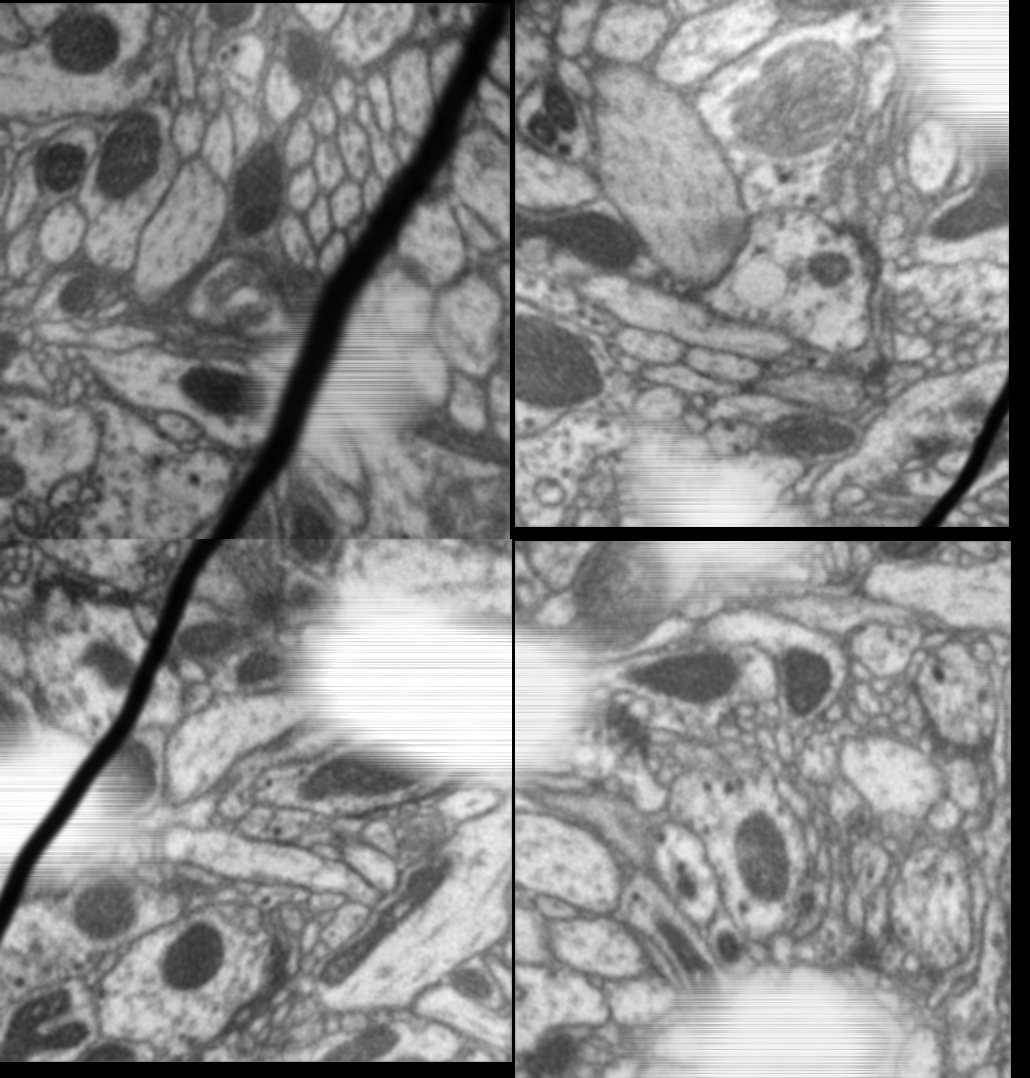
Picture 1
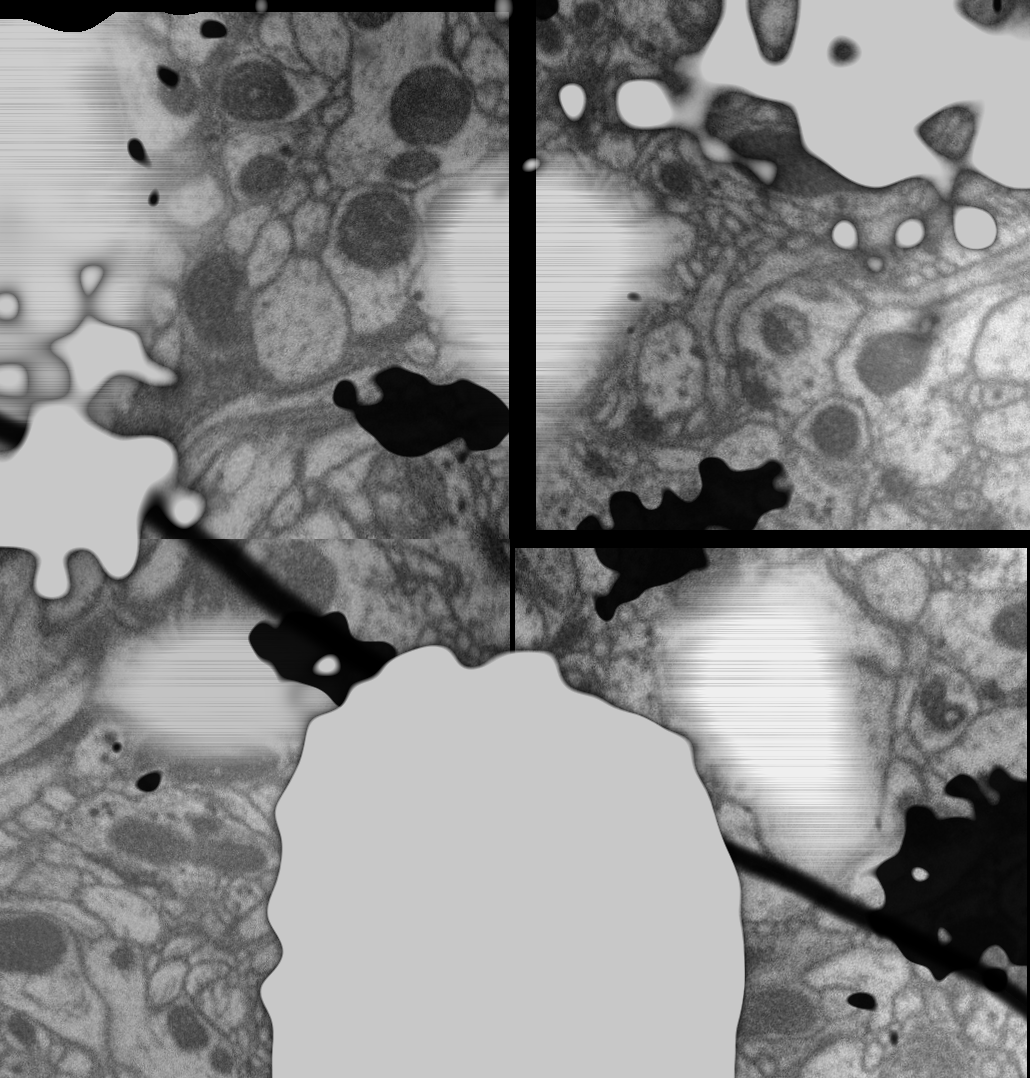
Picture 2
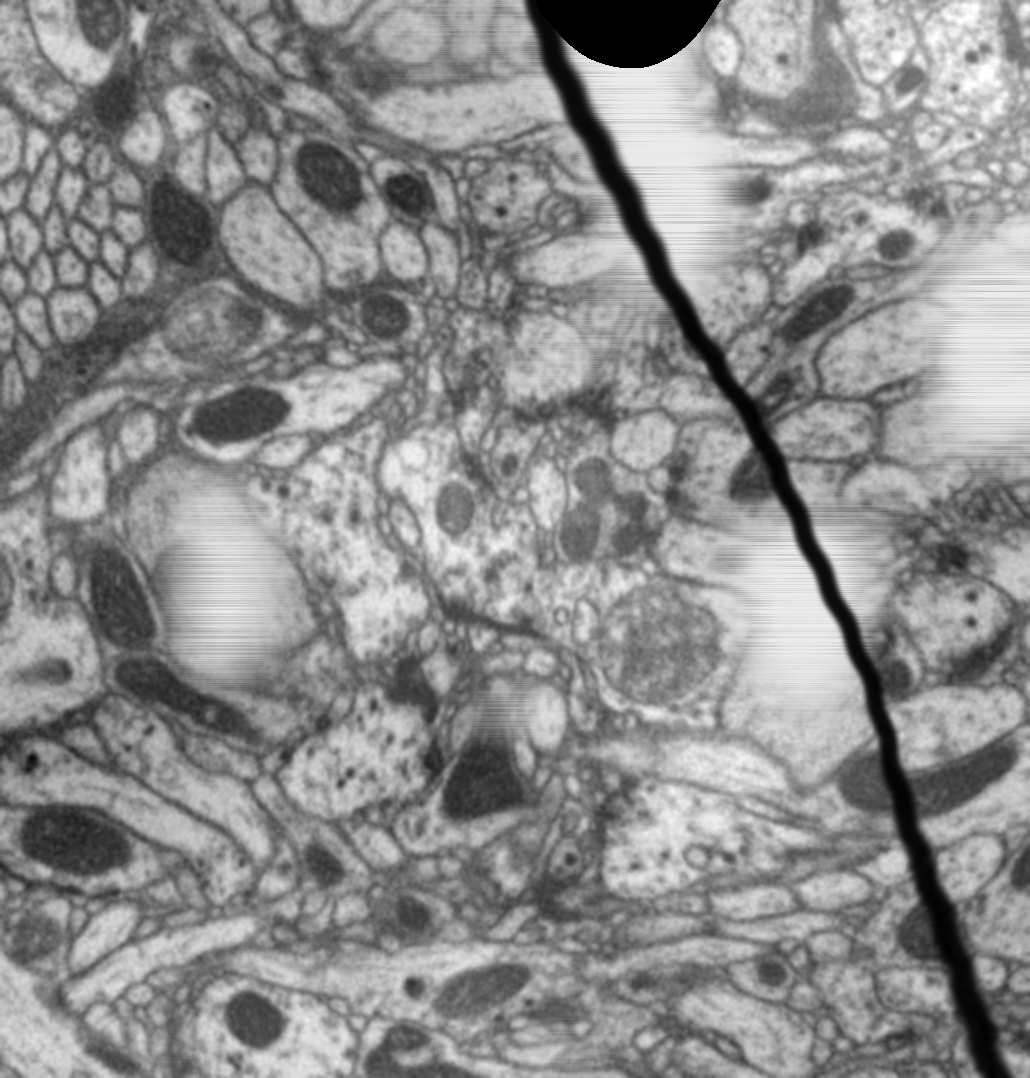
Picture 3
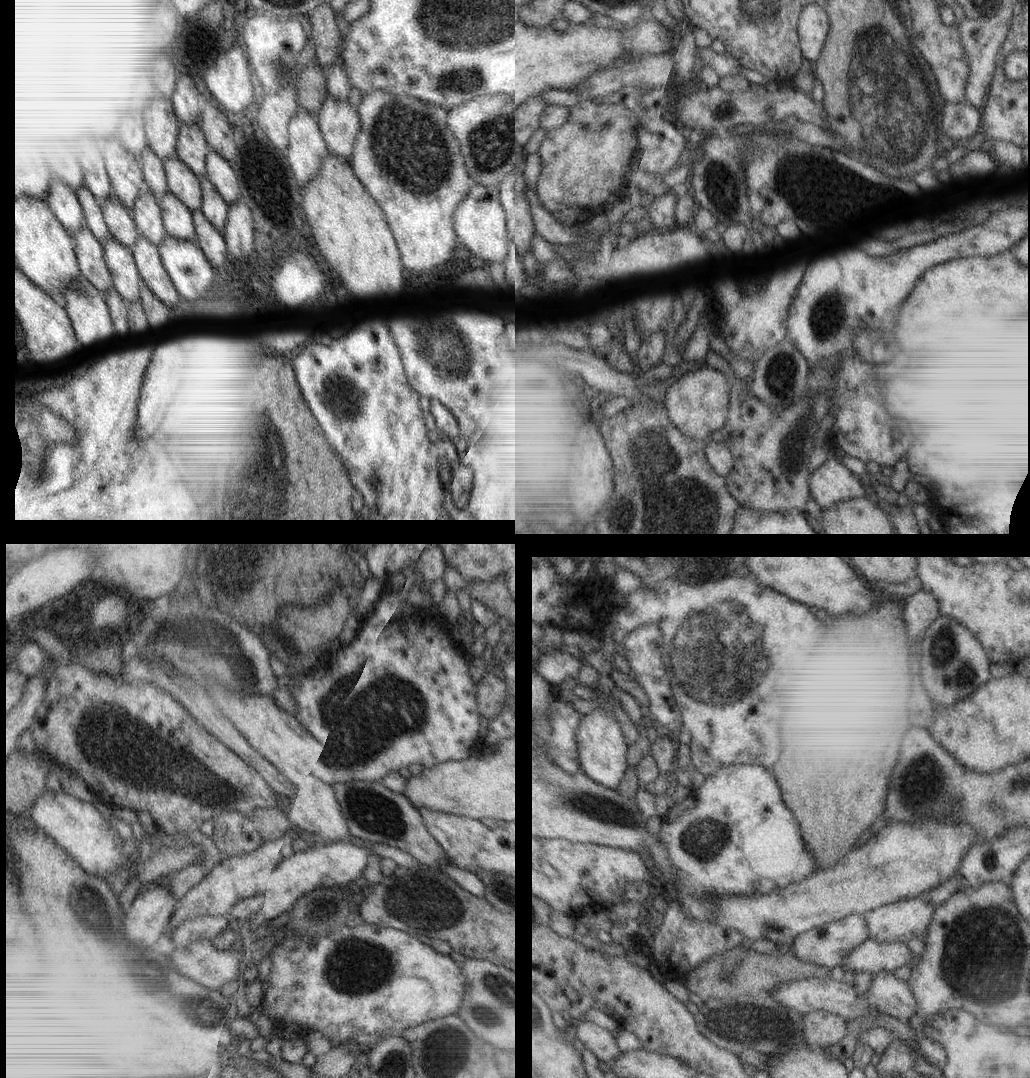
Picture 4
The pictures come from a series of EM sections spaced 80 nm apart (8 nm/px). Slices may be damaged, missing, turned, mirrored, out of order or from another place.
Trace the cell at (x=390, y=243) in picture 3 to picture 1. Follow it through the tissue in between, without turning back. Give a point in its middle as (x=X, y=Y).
(x=62, y=229)

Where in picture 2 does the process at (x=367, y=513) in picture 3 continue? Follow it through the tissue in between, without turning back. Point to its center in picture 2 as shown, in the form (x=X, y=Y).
(x=313, y=577)

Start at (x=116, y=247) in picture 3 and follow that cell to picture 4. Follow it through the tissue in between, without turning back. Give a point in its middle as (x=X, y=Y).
(x=214, y=207)

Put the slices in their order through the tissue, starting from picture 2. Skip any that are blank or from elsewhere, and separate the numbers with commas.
2, 4, 1, 3

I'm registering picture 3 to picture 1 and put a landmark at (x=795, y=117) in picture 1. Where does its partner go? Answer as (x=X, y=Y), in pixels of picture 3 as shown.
(x=651, y=662)

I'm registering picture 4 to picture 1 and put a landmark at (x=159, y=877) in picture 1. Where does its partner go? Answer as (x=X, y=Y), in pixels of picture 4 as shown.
(x=367, y=886)

